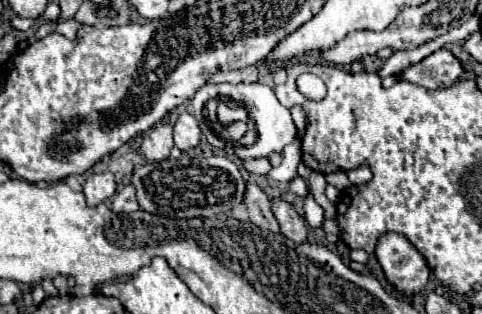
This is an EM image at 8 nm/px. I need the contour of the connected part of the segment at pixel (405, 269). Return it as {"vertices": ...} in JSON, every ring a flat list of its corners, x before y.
{"vertices":[[387,233,375,249,387,281,405,297,421,293,429,279,429,265,423,255,399,233]]}

